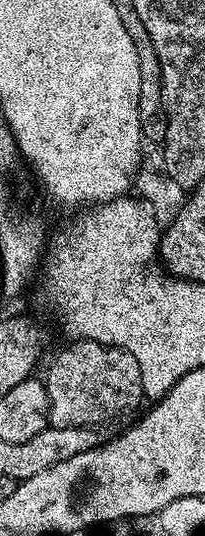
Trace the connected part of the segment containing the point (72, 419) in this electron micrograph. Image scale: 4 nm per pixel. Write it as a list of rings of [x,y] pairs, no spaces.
[[[74,340],[49,364],[43,375],[43,383],[49,399],[48,423],[54,428],[91,428],[102,426],[108,420],[129,412],[137,403],[142,403],[145,391],[139,374],[139,362],[127,350],[100,344],[94,340]]]

